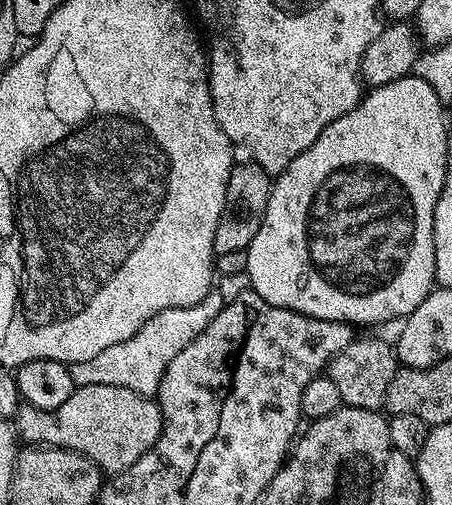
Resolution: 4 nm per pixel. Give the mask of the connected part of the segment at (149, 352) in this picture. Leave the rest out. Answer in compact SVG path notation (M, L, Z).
M212 289L197 305L178 307L177 309L161 309L133 337L125 341L117 341L117 345L109 345L97 357L89 357L89 361L77 361L70 364L71 377L76 387L85 385L121 385L121 389L133 389L133 393L154 396L161 385L161 377L165 369L169 369L169 361L189 345L221 313L224 301L218 289Z

